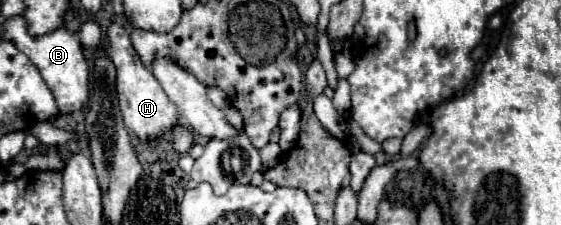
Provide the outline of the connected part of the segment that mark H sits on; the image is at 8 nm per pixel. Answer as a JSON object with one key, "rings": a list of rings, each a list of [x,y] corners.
{"rings":[[[113,22],[107,28],[107,38],[109,38],[109,56],[117,70],[115,90],[117,90],[119,108],[121,108],[125,126],[141,140],[157,140],[177,122],[177,118],[179,118],[177,106],[167,98],[167,94],[163,92],[163,88],[159,86],[159,82],[155,80],[151,70],[141,62],[139,54],[131,46],[129,32],[121,24]]]}

